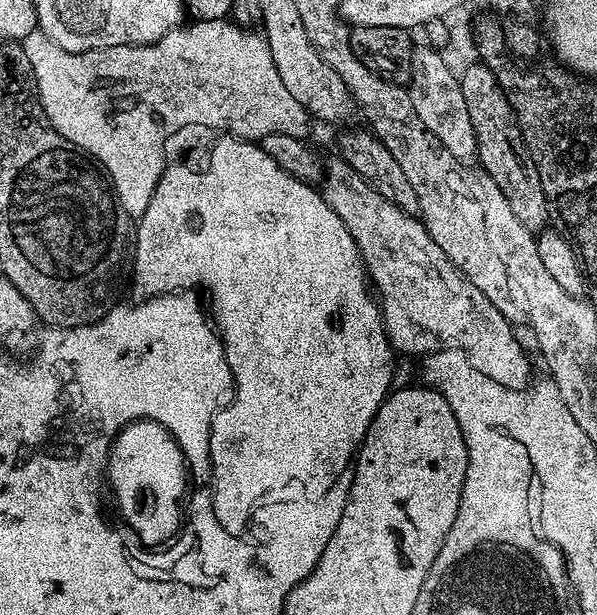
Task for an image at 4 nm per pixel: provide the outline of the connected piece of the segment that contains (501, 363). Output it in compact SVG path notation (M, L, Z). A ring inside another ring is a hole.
M340 156L328 159L323 193L335 216L347 224L347 232L351 232L355 240L361 254L361 265L365 267L372 289L379 299L379 313L381 321L385 323L385 335L389 337L389 344L398 355L424 356L434 354L436 350L462 350L467 360L471 360L471 364L479 368L483 376L491 376L495 384L503 384L512 390L524 390L530 385L529 358L520 340L513 335L513 323L503 316L503 312L499 312L499 308L495 308L495 304L491 304L491 300L487 300L487 296L447 257L443 248L435 244L420 217L409 214L387 200Z

